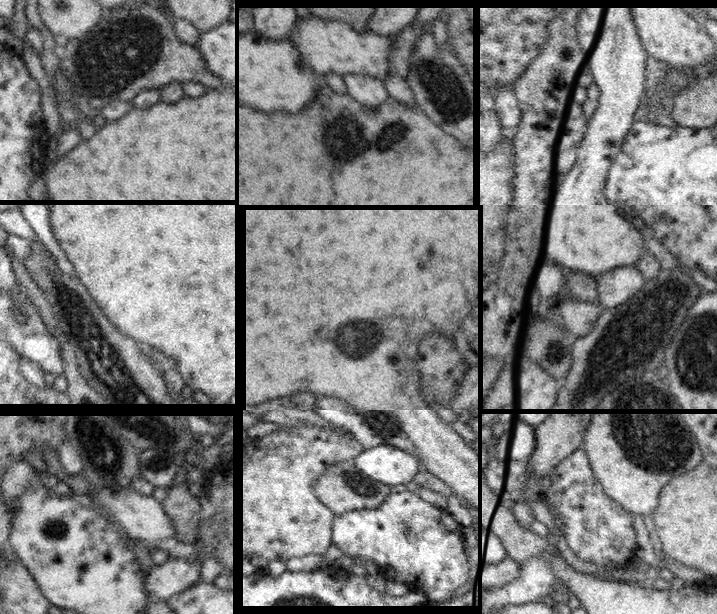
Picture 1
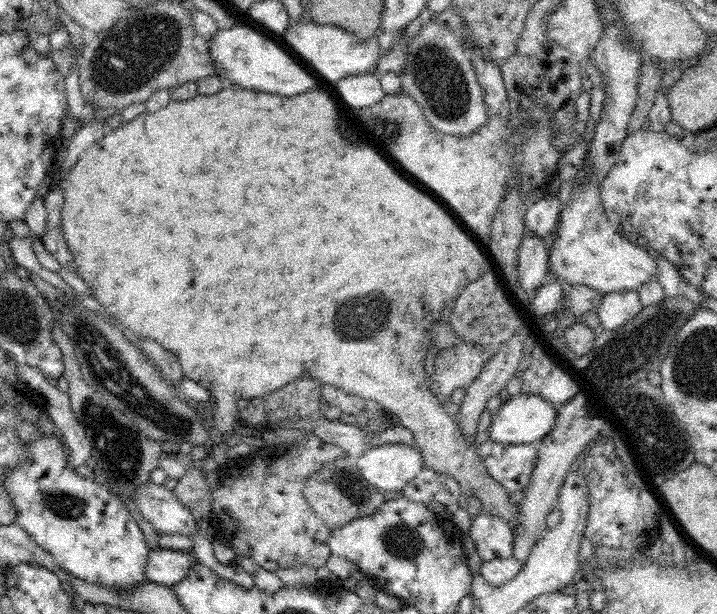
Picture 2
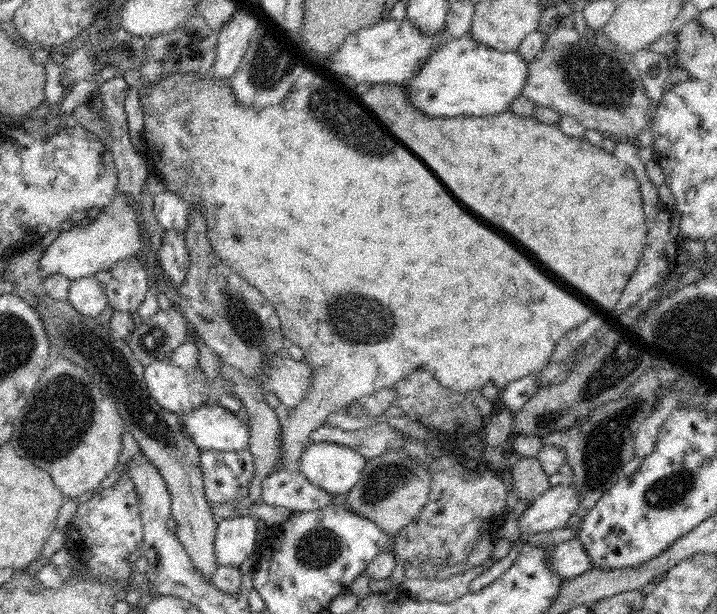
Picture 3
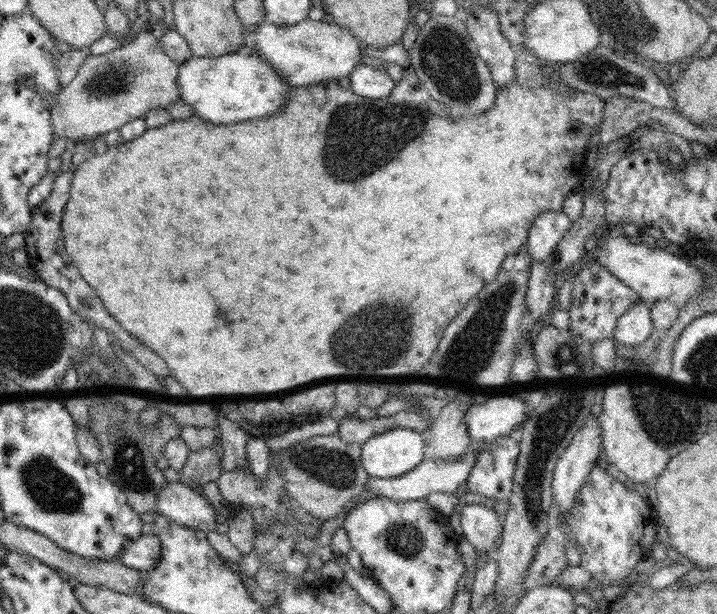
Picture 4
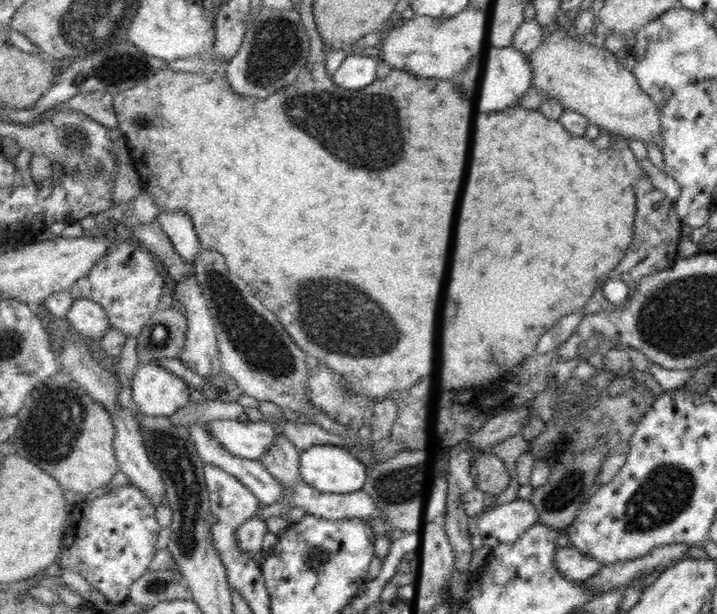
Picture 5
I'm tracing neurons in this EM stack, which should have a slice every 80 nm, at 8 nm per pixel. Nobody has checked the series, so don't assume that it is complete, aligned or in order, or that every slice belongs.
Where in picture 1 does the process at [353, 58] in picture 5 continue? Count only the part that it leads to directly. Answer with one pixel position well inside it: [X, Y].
[366, 90]

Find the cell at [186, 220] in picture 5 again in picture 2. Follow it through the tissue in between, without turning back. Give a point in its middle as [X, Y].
[542, 217]

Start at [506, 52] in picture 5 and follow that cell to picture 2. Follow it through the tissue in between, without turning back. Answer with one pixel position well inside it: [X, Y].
[270, 54]

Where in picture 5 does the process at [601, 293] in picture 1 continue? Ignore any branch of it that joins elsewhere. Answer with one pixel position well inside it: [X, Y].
[90, 321]

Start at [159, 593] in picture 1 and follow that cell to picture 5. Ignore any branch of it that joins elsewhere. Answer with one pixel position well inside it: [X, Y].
[572, 565]

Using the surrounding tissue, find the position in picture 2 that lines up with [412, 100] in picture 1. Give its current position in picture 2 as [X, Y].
[408, 101]

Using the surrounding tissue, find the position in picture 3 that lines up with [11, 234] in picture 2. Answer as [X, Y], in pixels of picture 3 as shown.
[699, 251]

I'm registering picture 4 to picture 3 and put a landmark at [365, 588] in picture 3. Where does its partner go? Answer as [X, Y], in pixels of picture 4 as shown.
[353, 577]

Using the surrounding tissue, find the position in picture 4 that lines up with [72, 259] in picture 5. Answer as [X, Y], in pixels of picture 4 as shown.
[651, 269]

